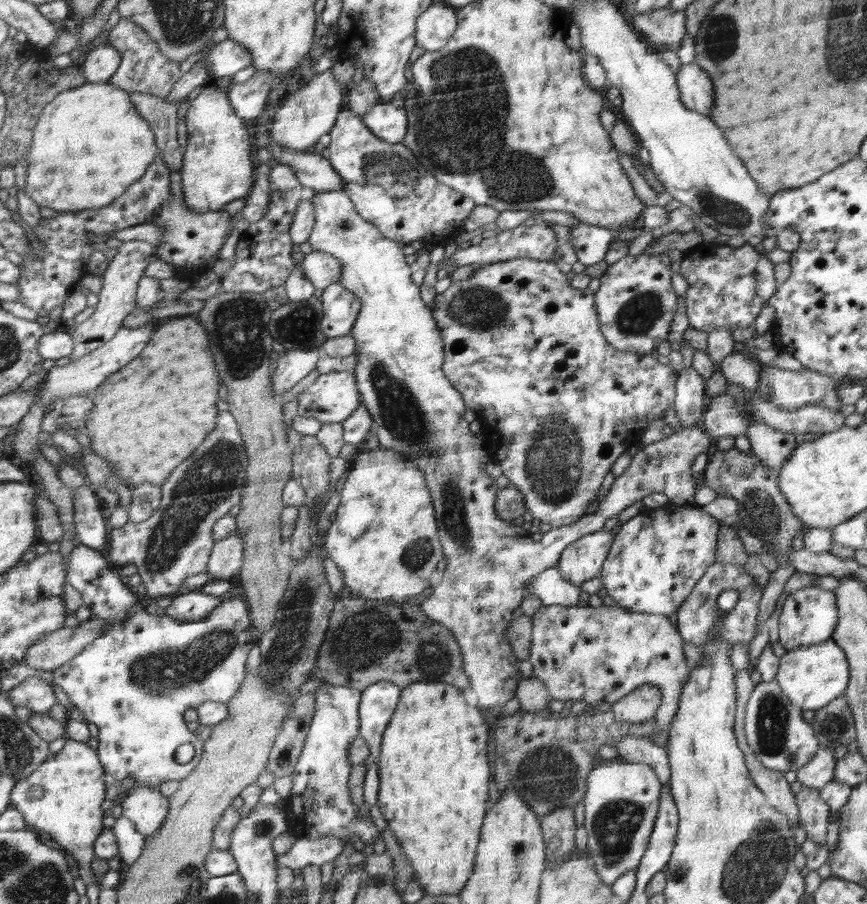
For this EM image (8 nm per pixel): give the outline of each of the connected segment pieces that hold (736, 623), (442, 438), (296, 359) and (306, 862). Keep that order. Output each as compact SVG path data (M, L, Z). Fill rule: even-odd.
M716 560L714 565L707 569L707 573L693 589L693 592L683 602L681 608L674 614L676 626L684 641L693 645L702 646L712 633L720 633L719 641L735 643L749 643L756 636L756 617L758 616L758 603L763 589L753 576L746 572L743 565L721 563ZM724 590L736 590L739 600L730 611L723 611L716 605L716 599Z
M344 191L316 193L311 199L315 208L315 230L307 240L314 251L335 256L342 265L340 282L360 299L360 310L351 329L355 340L354 356L357 358L355 377L362 396L364 408L372 418L372 427L379 439L380 450L392 450L402 454L420 469L427 481L432 504L438 522L438 535L444 546L446 569L440 585L431 589L422 598L424 614L428 618L448 627L463 653L463 668L471 678L470 690L476 694L479 708L499 708L512 700L517 686L522 681L518 672L520 658L516 656L507 638L507 629L514 620L512 612L522 602L526 584L535 576L556 567L560 557L572 542L584 536L599 532L607 520L618 515L626 507L638 502L652 492L666 494L670 502L691 504L700 484L700 476L692 473L696 457L707 453L712 446L712 437L700 426L677 428L668 438L642 445L632 458L630 467L614 479L611 488L598 502L593 513L580 519L574 525L553 528L537 541L524 534L518 526L500 520L496 512L496 484L486 474L487 450L482 448L482 436L471 434L468 422L464 420L464 399L456 386L448 382L443 373L444 347L442 335L435 323L432 312L420 300L420 288L414 286L410 266L402 254L398 241L384 238L379 227L368 222L355 209L354 202Z
M320 348L285 351L284 355L280 356L274 364L272 391L276 393L276 397L280 397L282 393L286 393L298 382L303 381L303 378L315 368L322 355Z
M335 836L297 838L288 853L277 856L276 866L304 869L308 866L332 864L345 844Z

